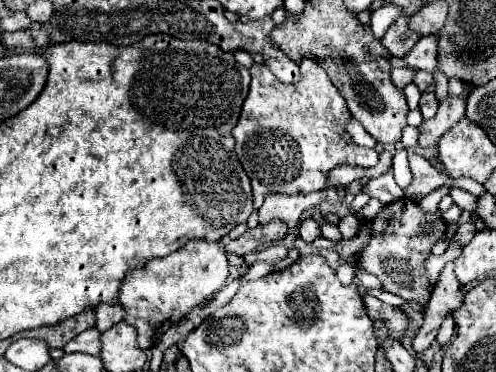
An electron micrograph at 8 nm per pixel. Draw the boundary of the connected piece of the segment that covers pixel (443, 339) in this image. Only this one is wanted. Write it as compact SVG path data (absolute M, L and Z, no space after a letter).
M446 317L444 323L442 323L442 327L440 327L440 333L438 333L436 341L440 345L446 345L452 339L452 335L454 335L454 321L452 321L452 317Z

